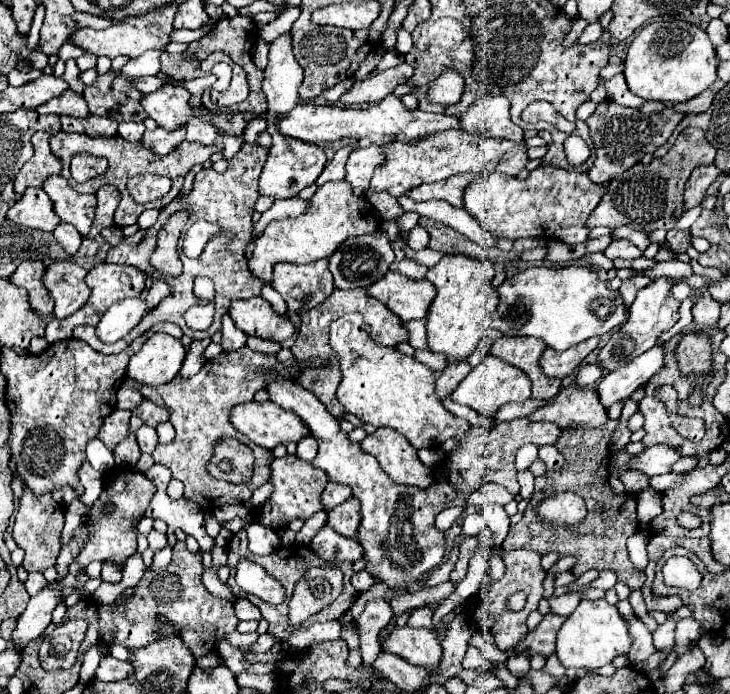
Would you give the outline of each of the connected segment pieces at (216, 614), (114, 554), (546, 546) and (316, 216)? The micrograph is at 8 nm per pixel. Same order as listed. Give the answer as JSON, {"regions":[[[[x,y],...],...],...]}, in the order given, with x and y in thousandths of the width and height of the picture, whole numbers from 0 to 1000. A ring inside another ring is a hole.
{"regions":[[[[241,781],[238,801],[225,821],[200,821],[195,836],[184,844],[184,856],[162,870],[134,870],[134,899],[140,922],[145,928],[164,928],[170,934],[192,934],[211,922],[214,893],[222,890],[247,911],[255,934],[260,934],[266,951],[296,939],[296,928],[323,911],[326,890],[321,870],[290,859],[277,841],[277,795],[260,795],[252,781]]],[[[159,677],[151,686],[151,692],[142,697],[137,718],[129,723],[129,729],[121,738],[121,749],[123,749],[121,778],[118,778],[112,795],[104,801],[103,808],[116,820],[121,813],[129,808],[170,810],[175,801],[181,801],[186,795],[186,769],[181,764],[181,749],[186,749],[197,741],[211,709],[214,709],[214,700],[197,683]],[[145,726],[156,729],[156,735],[151,741],[142,738]]],[[[830,605],[830,611],[816,620],[770,620],[767,622],[762,646],[773,657],[773,669],[767,677],[748,677],[742,686],[737,686],[732,692],[734,706],[726,720],[726,732],[721,732],[718,746],[710,755],[699,758],[699,767],[688,784],[688,790],[693,795],[707,793],[707,790],[732,793],[740,798],[764,795],[764,804],[784,801],[789,807],[789,813],[781,821],[789,833],[795,833],[800,824],[819,816],[816,821],[833,818],[833,821],[844,824],[847,836],[855,839],[863,850],[879,847],[882,830],[877,830],[877,824],[868,821],[868,816],[863,813],[863,804],[860,804],[860,793],[858,793],[858,778],[874,767],[871,712],[863,712],[863,709],[841,712],[841,706],[833,695],[836,643],[838,643],[838,625],[841,625],[847,608],[849,605]],[[775,706],[792,709],[800,718],[803,735],[805,735],[803,746],[797,749],[797,755],[792,755],[786,761],[745,764],[748,758],[737,755],[737,749],[732,749],[732,726],[737,720],[742,720],[742,715],[751,715],[756,709],[775,709]]],[[[471,259],[447,262],[444,268],[438,268],[433,274],[430,294],[419,308],[414,308],[403,317],[397,317],[397,314],[375,317],[359,331],[359,337],[351,340],[345,369],[340,372],[340,386],[370,409],[373,380],[378,380],[378,378],[419,380],[419,378],[427,378],[436,372],[452,372],[458,357],[463,357],[463,352],[468,352],[468,346],[474,346],[477,340],[512,334],[512,329],[518,329],[518,323],[521,323],[521,311],[518,311],[515,300],[499,282],[493,282],[493,285],[485,282],[479,277],[479,265],[474,265]]]]}

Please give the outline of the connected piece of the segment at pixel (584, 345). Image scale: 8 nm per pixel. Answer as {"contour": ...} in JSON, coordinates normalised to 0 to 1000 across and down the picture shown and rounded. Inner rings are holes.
{"contour":[[[805,487],[805,490],[773,504],[773,507],[762,507],[756,501],[748,501],[740,516],[740,530],[748,542],[770,548],[795,530],[797,519],[819,499],[819,493],[822,493],[822,487]]]}

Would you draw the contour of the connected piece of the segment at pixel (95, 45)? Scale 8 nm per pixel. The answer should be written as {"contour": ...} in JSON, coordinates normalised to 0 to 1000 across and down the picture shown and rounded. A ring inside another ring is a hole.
{"contour":[[[233,3],[233,6],[222,6],[216,12],[211,12],[208,17],[197,20],[197,23],[178,23],[173,32],[151,37],[145,43],[129,43],[129,40],[110,40],[107,46],[101,46],[96,52],[96,61],[115,69],[118,75],[129,78],[129,81],[148,81],[148,84],[159,84],[164,78],[186,84],[200,72],[208,69],[222,69],[225,63],[230,63],[230,49],[236,46],[236,29],[241,20],[244,6]]]}

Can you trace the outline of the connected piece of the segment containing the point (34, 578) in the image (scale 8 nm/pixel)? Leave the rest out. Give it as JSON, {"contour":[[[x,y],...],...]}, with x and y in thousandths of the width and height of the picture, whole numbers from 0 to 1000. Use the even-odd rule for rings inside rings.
{"contour":[[[44,824],[44,827],[38,827],[38,836],[33,839],[33,844],[36,844],[38,856],[41,856],[41,859],[47,859],[47,856],[52,856],[52,850],[55,850],[55,847],[66,844],[66,836],[60,833],[60,827]]]}

